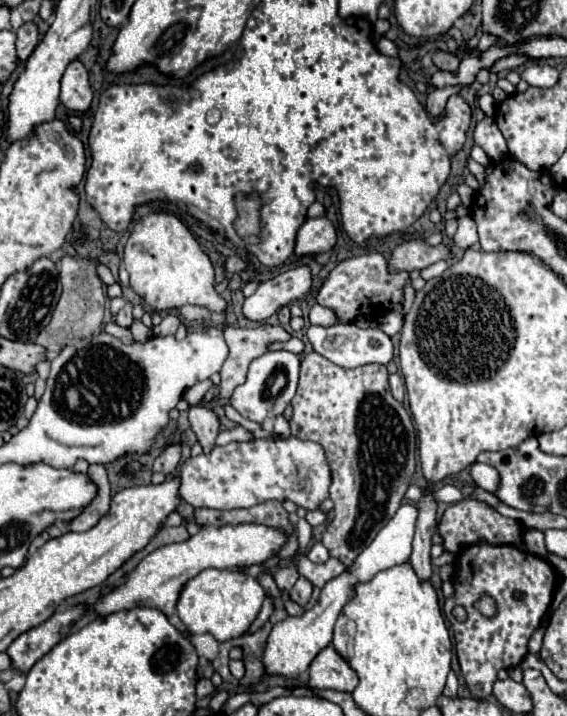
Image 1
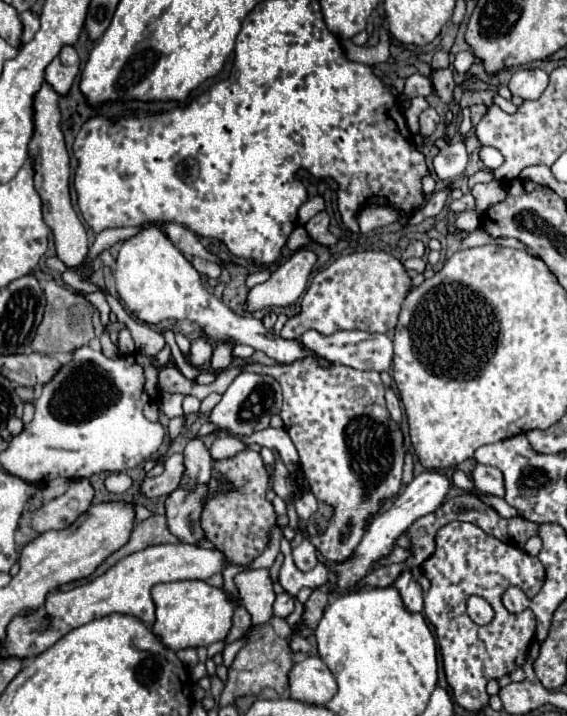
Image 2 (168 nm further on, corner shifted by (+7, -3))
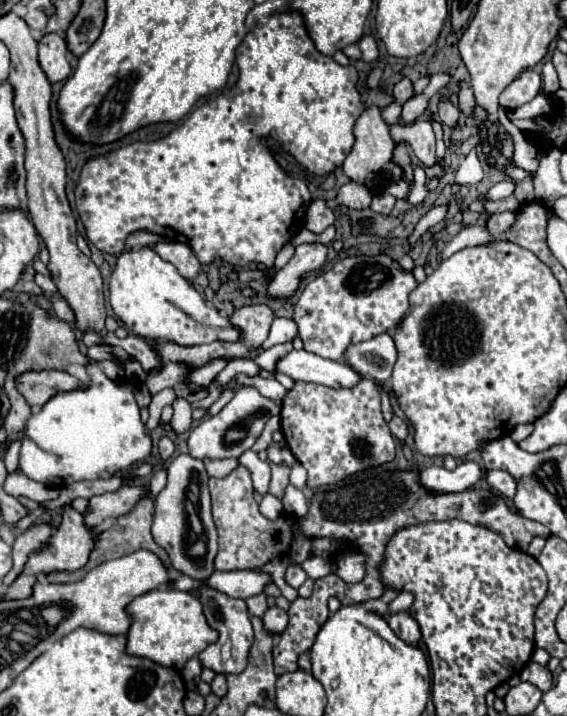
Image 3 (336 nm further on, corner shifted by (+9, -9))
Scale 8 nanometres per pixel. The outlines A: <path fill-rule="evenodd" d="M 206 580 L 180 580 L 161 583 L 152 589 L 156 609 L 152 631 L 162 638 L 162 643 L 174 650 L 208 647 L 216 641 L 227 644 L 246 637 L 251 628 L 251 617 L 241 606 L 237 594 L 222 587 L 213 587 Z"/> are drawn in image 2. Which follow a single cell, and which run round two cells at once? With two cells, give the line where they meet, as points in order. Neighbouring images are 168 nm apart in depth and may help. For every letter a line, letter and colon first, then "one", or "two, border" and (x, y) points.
A: two, border (240, 606), (234, 611), (232, 626), (225, 636), (225, 640)

